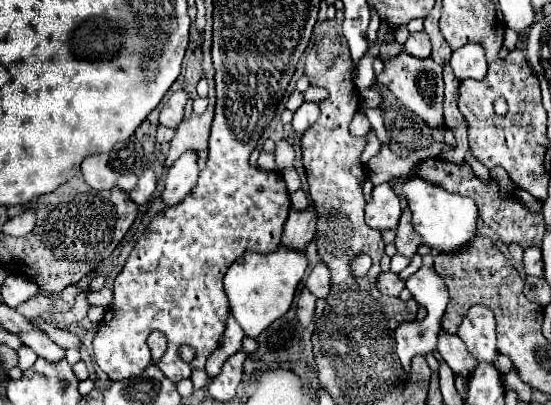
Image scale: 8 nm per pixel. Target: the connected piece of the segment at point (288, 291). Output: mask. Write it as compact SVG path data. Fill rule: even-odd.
M278 246L274 252L244 252L226 272L224 290L230 300L230 312L242 326L246 336L258 338L258 334L268 328L276 318L282 318L296 294L296 288L308 268L304 252L296 248Z

